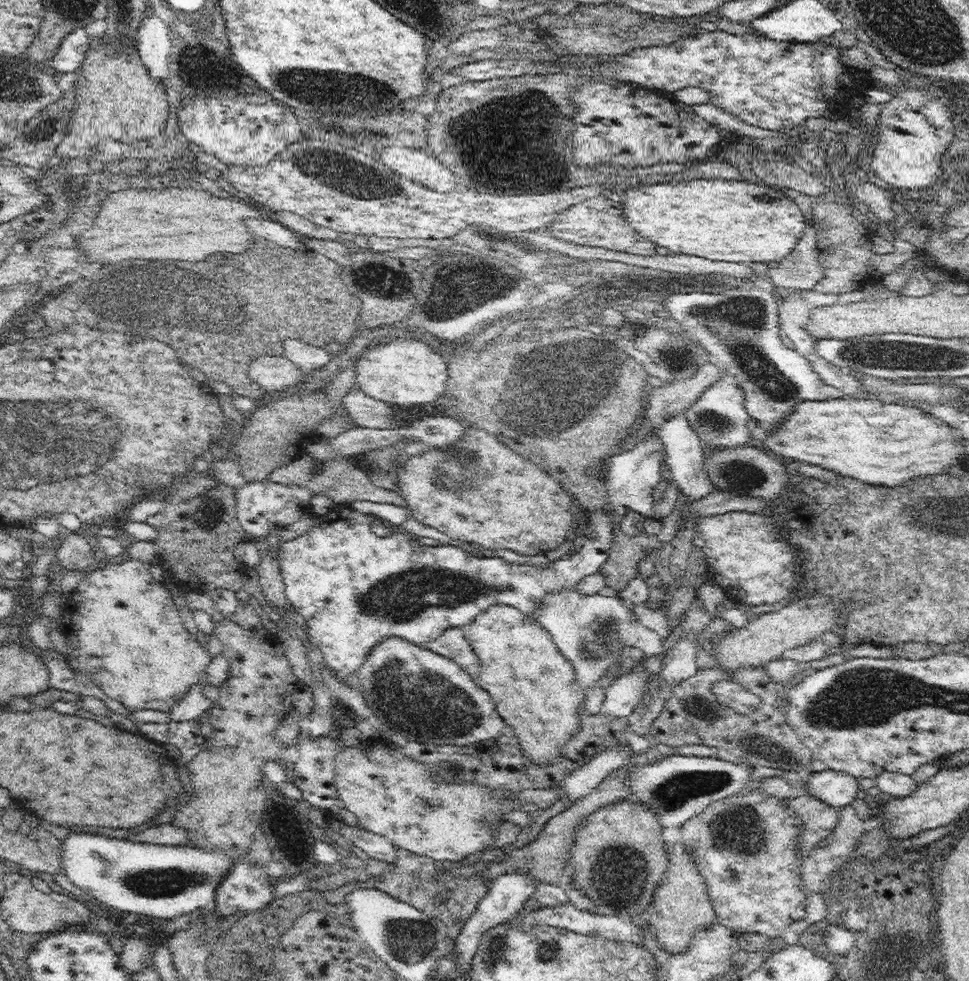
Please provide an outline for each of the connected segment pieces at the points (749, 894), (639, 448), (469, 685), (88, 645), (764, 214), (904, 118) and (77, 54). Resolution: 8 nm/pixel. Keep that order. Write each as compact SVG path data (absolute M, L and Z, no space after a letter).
M757 789L748 794L740 792L713 801L679 826L684 855L688 855L704 881L716 924L728 929L736 937L754 932L778 938L792 922L804 920L806 916L806 900L810 893L802 873L803 860L808 857L803 852L803 828L806 820L791 808L790 800Z
M661 429L652 432L645 439L630 443L629 447L611 458L607 480L607 492L611 505L626 515L630 510L639 512L642 516L654 516L652 489L663 479L662 466L667 459L666 443L661 437Z
M388 634L382 636L356 670L358 689L360 689L368 709L382 716L386 726L396 730L397 739L409 743L446 745L464 745L480 743L494 739L507 732L500 715L492 706L488 693L474 682L473 678L455 660L442 656L427 647L414 644L403 636Z
M125 557L121 561L110 561L104 568L91 569L86 576L82 578L78 586L68 594L66 601L62 605L62 617L60 618L60 630L67 636L68 644L71 650L78 650L78 660L74 666L70 662L71 668L78 668L80 672L88 674L88 681L96 684L104 690L106 696L121 702L126 708L131 710L159 710L169 713L172 707L182 703L187 698L192 687L204 685L207 681L207 670L214 656L211 655L206 642L199 642L196 633L184 624L180 616L180 607L178 599L173 598L170 587L165 582L157 582L150 573L150 562Z
M696 179L687 183L661 184L629 190L621 196L624 214L642 236L657 246L666 246L672 252L704 256L712 261L740 265L751 262L780 263L792 254L806 234L808 224L798 205L787 196L766 195L766 188L758 188L744 180Z
M931 87L906 89L884 104L880 123L876 126L875 144L871 148L871 169L875 175L895 188L918 190L926 188L940 174L938 162L952 140L952 112L947 108L951 91L942 93Z
M85 29L69 32L58 44L50 62L57 72L68 74L80 69L81 60L88 48L89 39Z

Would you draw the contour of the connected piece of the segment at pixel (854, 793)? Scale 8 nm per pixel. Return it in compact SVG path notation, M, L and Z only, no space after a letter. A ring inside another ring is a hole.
M826 769L809 777L808 787L812 795L836 807L854 804L860 794L860 782L852 773Z

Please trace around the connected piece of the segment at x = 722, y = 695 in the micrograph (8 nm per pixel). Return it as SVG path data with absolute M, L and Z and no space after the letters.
M714 680L710 684L710 693L716 703L742 716L756 712L760 705L759 695L736 680Z

